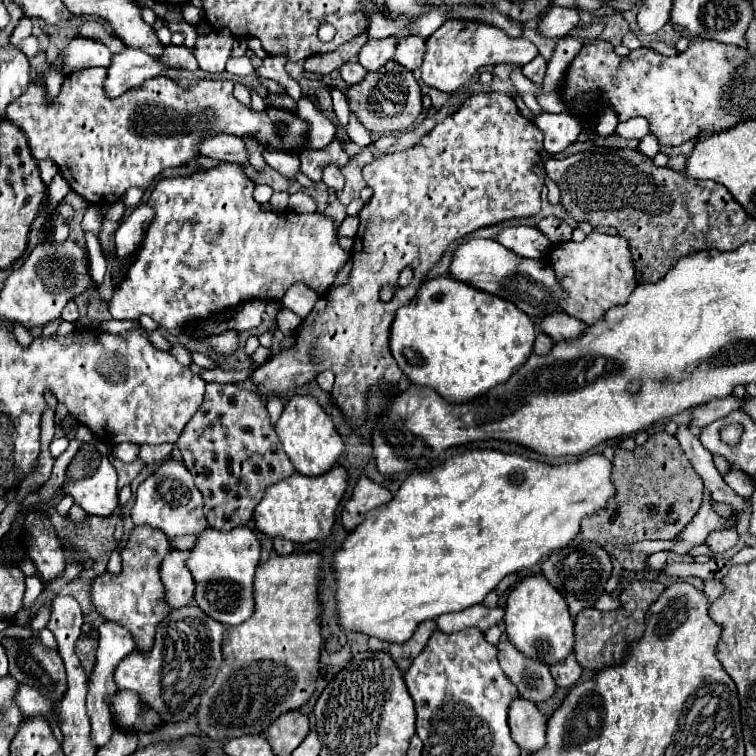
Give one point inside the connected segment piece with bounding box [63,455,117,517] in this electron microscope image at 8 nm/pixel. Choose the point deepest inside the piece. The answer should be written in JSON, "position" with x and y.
{"position":[97,494]}

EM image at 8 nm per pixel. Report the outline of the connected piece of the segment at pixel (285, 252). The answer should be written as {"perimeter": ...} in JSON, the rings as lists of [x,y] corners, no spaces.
{"perimeter":[[[225,161],[187,177],[161,179],[147,199],[155,217],[135,251],[125,281],[109,301],[113,319],[139,319],[141,315],[149,315],[157,325],[175,333],[187,331],[193,323],[231,313],[235,307],[253,299],[281,301],[285,291],[297,281],[317,293],[325,293],[349,257],[337,243],[335,223],[321,213],[309,213],[309,219],[303,219],[297,213],[263,211],[261,203],[253,199],[253,191],[255,183],[247,177],[245,169]]]}

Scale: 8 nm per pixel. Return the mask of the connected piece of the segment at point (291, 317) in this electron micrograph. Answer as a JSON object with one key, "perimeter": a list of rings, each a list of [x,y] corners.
{"perimeter":[[[282,308],[278,312],[279,315],[279,331],[283,331],[285,335],[287,333],[293,333],[299,325],[301,325],[301,317],[295,315],[291,310]]]}

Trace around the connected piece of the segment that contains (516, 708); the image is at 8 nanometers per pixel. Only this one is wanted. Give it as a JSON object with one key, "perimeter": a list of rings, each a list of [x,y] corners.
{"perimeter":[[[515,699],[509,707],[509,727],[515,743],[521,747],[521,751],[537,753],[541,751],[547,731],[547,717],[539,711],[539,707],[525,699]]]}

